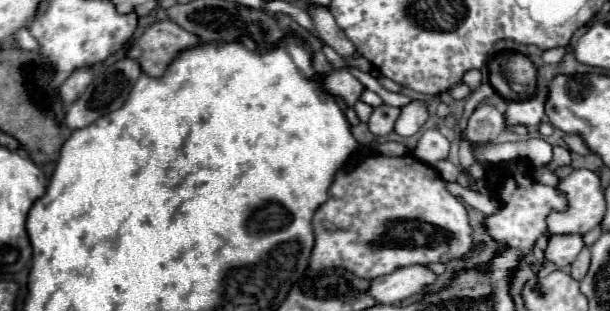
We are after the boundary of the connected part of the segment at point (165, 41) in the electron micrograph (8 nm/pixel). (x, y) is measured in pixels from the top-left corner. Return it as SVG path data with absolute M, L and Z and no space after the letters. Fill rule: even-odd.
M166 19L148 27L144 35L130 47L128 57L138 59L146 75L160 77L182 49L198 43L200 39L194 33L188 33L178 23Z

